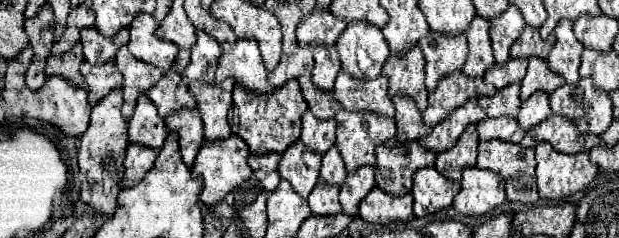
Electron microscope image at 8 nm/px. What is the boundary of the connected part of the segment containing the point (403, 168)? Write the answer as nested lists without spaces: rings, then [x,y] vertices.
[[[417,141],[389,149],[385,145],[375,151],[375,181],[389,195],[407,195],[413,187],[415,171],[435,165],[435,153],[423,149]]]

